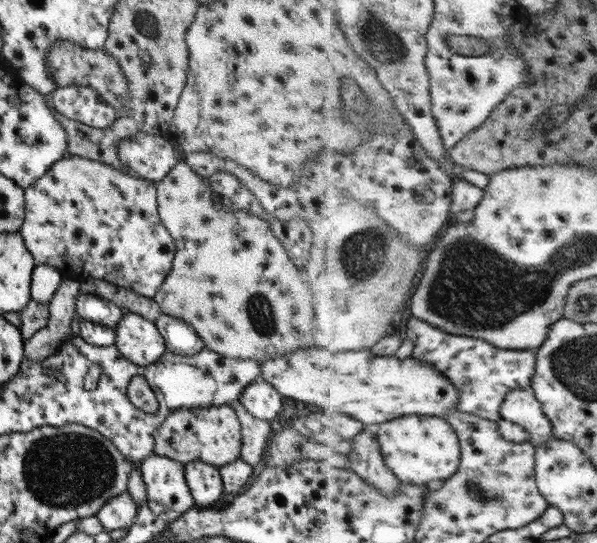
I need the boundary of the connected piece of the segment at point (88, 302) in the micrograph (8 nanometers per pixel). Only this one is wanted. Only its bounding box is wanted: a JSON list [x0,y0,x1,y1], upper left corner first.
[75,293,122,328]

